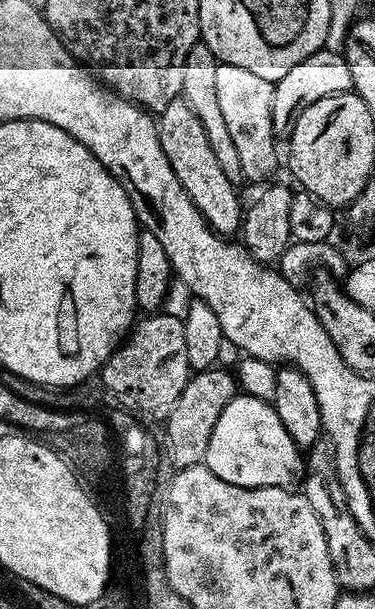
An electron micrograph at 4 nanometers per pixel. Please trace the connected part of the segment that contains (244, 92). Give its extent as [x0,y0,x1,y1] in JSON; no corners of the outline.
[216,63,279,185]

